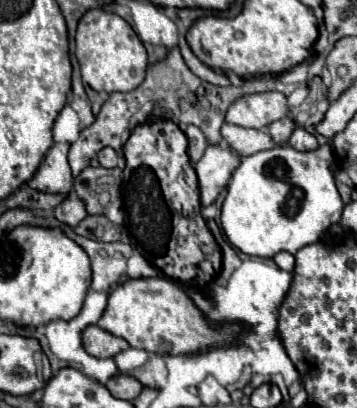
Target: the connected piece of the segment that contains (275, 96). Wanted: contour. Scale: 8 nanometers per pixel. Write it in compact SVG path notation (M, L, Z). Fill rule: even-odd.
M260 92L238 98L226 112L226 122L242 128L264 130L270 122L288 114L286 96L280 92Z

